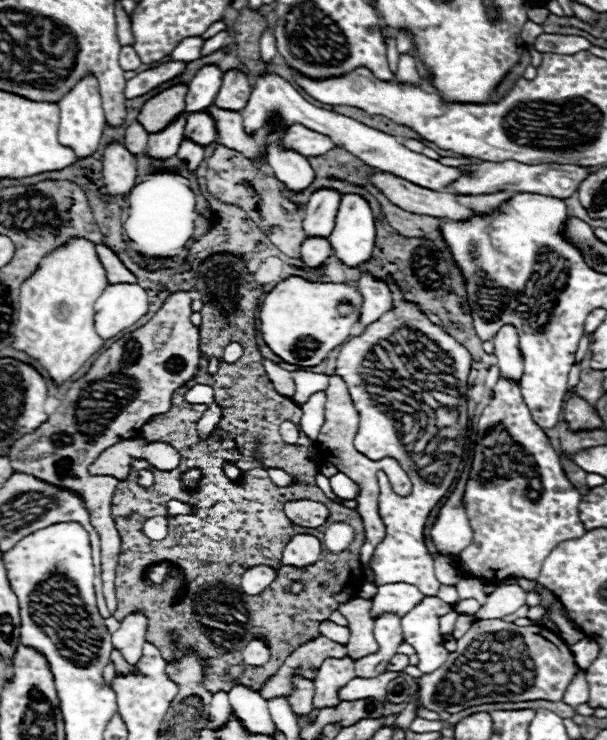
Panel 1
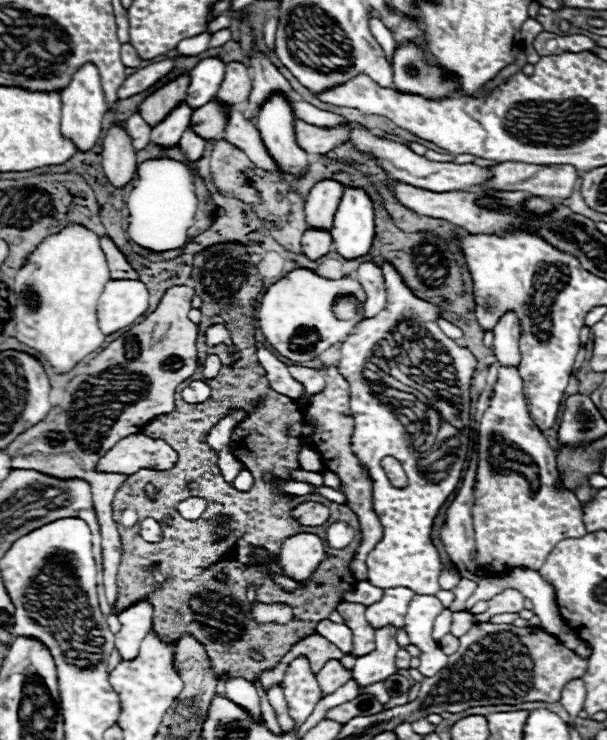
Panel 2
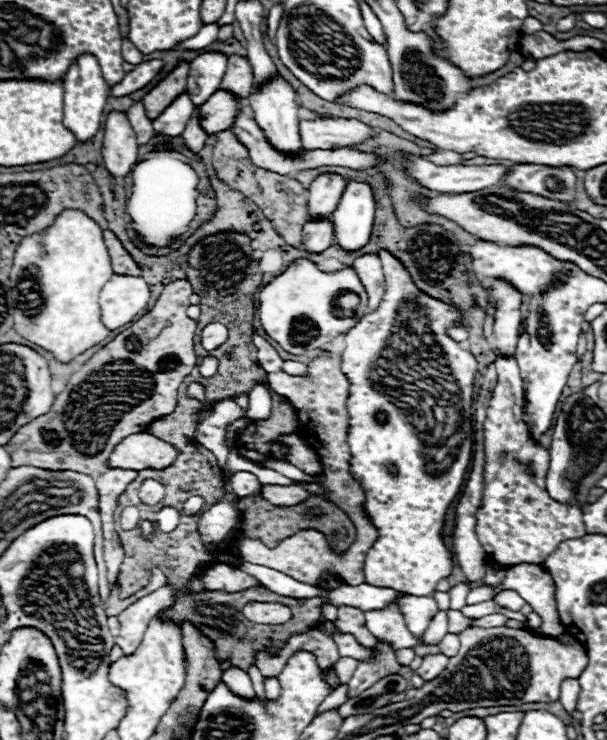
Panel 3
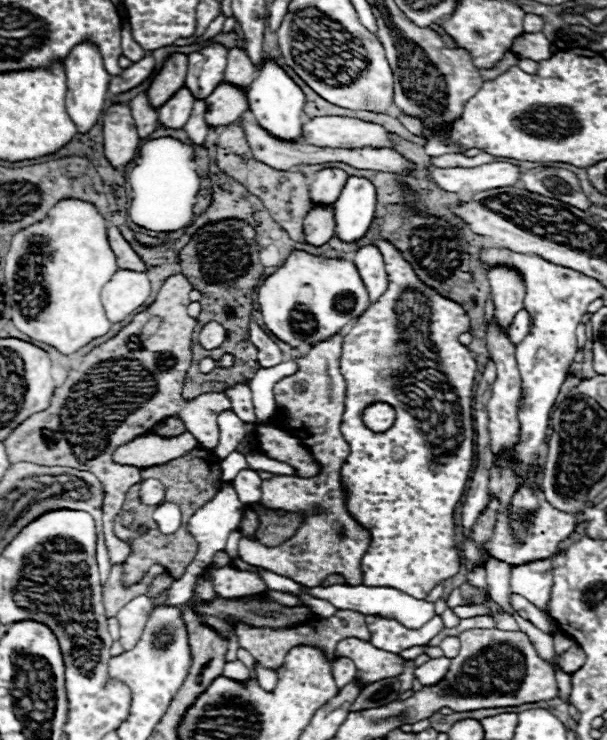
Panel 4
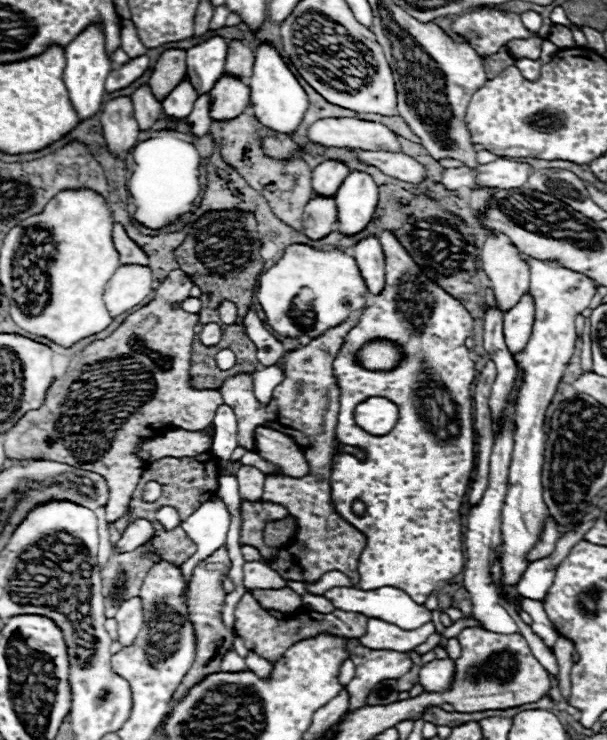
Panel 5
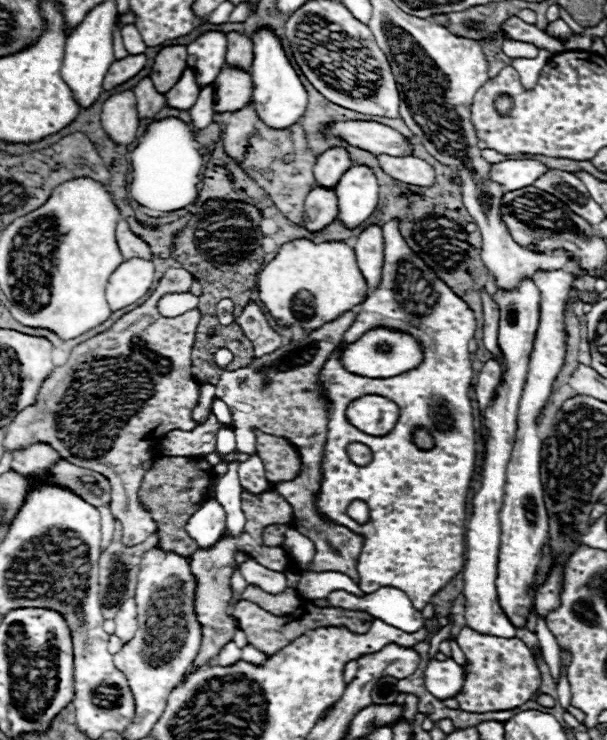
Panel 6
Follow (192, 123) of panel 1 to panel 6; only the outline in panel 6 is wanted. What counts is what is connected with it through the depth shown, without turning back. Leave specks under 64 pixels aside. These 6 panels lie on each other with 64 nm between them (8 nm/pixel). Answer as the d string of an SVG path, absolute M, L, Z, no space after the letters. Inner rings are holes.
M224 66L216 76L216 112L234 112L250 102L252 96L252 76L246 70Z

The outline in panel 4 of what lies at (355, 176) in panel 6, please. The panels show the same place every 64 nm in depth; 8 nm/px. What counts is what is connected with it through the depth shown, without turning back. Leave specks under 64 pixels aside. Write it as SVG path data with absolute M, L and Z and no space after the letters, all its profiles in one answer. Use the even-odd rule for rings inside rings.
M350 176L334 202L336 236L344 242L356 242L372 224L376 212L376 188L368 178Z

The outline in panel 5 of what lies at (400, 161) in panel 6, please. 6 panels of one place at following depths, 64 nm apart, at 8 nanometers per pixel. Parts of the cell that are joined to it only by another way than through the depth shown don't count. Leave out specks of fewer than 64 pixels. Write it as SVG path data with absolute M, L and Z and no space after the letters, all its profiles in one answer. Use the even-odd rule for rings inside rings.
M358 150L358 158L380 168L384 174L392 178L400 178L402 182L410 184L420 184L426 180L426 168L414 160L408 154L392 154L392 152L368 152L368 150Z

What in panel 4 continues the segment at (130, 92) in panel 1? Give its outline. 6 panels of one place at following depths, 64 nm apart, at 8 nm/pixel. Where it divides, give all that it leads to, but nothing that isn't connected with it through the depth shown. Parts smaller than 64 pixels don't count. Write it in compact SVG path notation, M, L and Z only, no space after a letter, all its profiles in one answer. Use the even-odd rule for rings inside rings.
M146 56L146 58L142 58L140 62L124 68L122 74L114 76L114 78L110 80L110 84L108 84L108 92L110 92L110 94L126 92L126 90L138 86L140 82L144 82L152 72L154 72L154 58L152 58L152 56Z

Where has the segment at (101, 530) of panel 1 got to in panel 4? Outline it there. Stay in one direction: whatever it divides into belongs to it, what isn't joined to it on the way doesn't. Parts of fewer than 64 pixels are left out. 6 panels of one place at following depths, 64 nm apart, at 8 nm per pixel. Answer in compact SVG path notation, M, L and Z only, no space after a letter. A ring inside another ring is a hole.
M170 276L162 284L156 300L144 312L138 312L132 318L132 322L126 328L122 328L114 338L92 348L84 356L80 364L82 368L70 374L68 380L54 390L54 398L48 410L32 414L32 418L26 418L4 440L6 454L12 464L34 462L46 466L68 466L92 472L96 474L96 478L100 478L104 486L104 536L112 564L122 562L130 554L130 544L116 538L112 526L114 518L122 510L128 490L140 482L142 472L142 468L132 468L114 462L114 452L118 446L132 442L138 436L152 434L154 426L170 416L180 416L186 430L202 442L202 447L214 451L220 434L216 418L222 410L230 408L230 402L232 410L242 422L256 424L248 384L236 384L228 388L224 392L228 398L224 398L224 394L220 392L208 392L192 400L182 398L184 378L192 364L192 332L196 326L196 318L188 316L186 312L186 306L190 304L190 290L192 284L186 280L186 276ZM118 358L136 360L140 366L96 366L100 362Z

